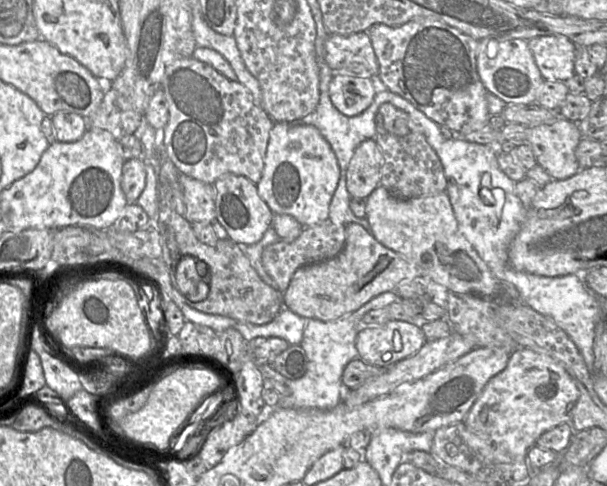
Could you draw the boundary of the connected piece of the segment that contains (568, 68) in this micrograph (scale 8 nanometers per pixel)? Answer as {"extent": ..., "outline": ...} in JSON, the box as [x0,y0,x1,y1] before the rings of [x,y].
{"extent":[528,36,576,82],"outline":[[[566,36],[534,37],[528,40],[528,46],[545,81],[566,82],[575,75],[576,45]]]}

